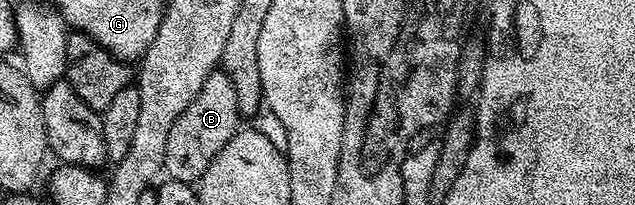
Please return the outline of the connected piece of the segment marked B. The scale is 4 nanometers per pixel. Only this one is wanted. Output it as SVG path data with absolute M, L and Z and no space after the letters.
M223 71L211 73L206 83L202 83L202 91L198 91L194 103L190 103L190 107L178 115L178 123L174 123L174 128L170 131L163 172L173 181L199 182L206 167L214 163L218 151L230 143L241 125L238 96L230 75Z

